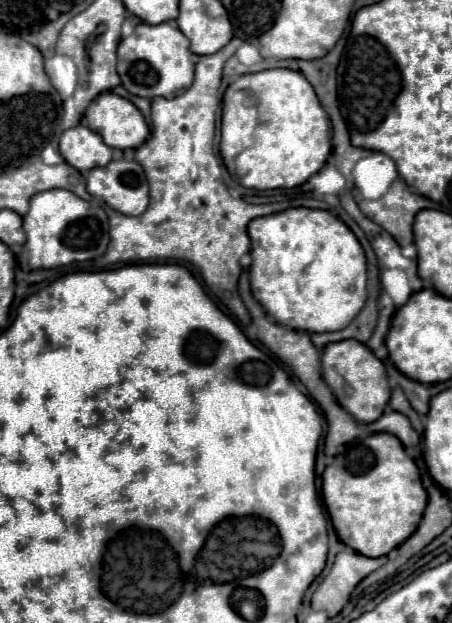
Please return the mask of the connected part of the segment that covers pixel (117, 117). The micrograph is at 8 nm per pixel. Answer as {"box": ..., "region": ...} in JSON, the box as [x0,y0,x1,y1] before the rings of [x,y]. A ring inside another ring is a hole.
{"box":[85,91,149,149],"region":[[[111,91],[91,101],[85,119],[89,129],[97,131],[107,145],[117,149],[135,149],[143,145],[149,135],[143,113],[129,99]]]}

